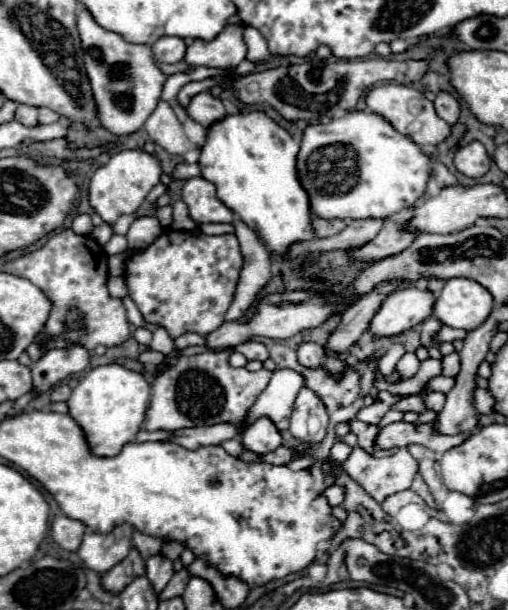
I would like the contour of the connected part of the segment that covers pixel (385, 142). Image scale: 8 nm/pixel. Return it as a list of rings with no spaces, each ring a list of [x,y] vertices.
[[[352,110],[326,124],[308,124],[296,168],[298,180],[310,198],[312,214],[340,220],[384,218],[410,208],[424,196],[430,178],[428,156],[408,136],[386,124],[382,116],[364,110]]]

